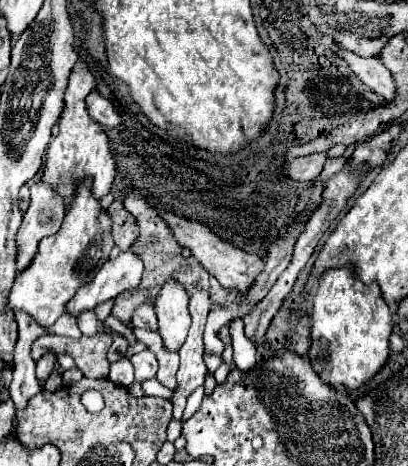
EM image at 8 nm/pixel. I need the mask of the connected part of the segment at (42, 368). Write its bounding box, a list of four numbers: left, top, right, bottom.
[36,349,56,385]

